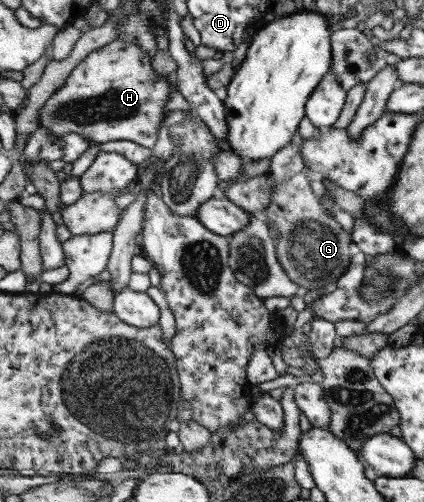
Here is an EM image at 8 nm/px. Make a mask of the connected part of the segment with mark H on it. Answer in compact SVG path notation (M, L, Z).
M116 40L95 52L91 52L80 62L65 80L65 86L55 91L52 98L41 108L41 125L57 135L77 133L85 139L97 142L128 140L148 147L157 144L158 130L167 114L167 106L171 104L171 91L175 84L171 76L164 76L154 69L153 57L145 54L142 47L132 42Z

